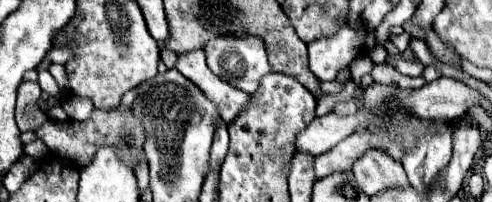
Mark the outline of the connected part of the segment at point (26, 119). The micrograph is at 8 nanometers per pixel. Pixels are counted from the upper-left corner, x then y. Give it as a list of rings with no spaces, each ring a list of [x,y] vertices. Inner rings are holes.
[[[22,83],[18,89],[18,103],[16,103],[16,123],[18,129],[24,131],[34,131],[38,129],[48,115],[42,113],[42,109],[38,107],[38,99],[42,95],[42,89],[38,83]]]

